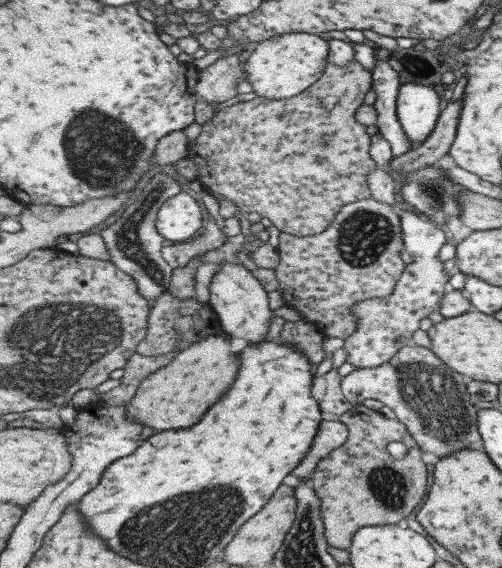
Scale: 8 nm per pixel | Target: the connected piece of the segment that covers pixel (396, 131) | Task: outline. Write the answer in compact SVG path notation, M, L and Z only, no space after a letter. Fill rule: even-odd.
M377 58L372 75L372 89L376 94L373 106L376 109L379 133L391 143L396 158L409 154L416 145L409 139L398 118L398 95L402 86L399 72L388 61Z

